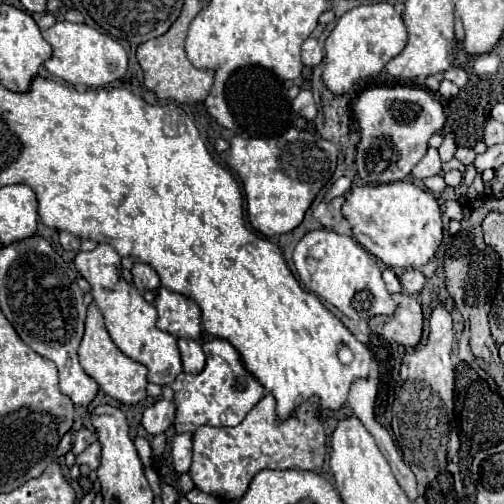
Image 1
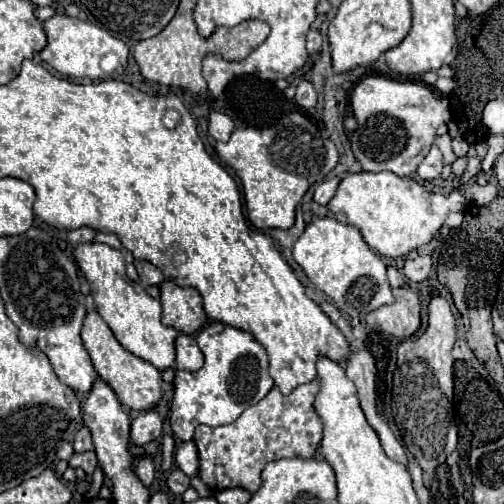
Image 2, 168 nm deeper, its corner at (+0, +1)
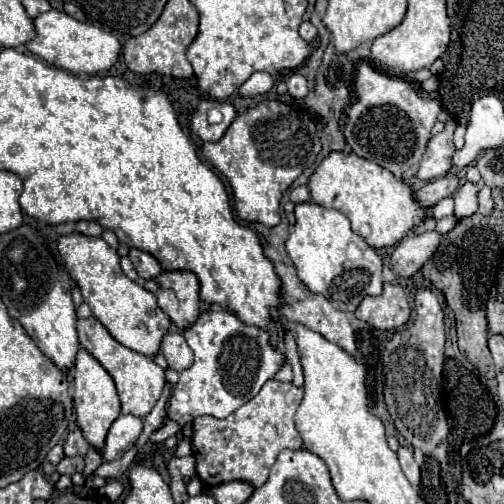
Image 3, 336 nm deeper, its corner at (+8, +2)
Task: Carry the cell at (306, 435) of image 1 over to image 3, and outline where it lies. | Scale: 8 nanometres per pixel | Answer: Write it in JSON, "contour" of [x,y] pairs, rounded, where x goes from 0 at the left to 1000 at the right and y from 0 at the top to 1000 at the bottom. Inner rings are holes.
{"contour":[[[532,754],[520,774],[484,806],[464,813],[452,829],[393,825],[385,833],[381,893],[389,909],[389,933],[405,960],[429,964],[456,952],[496,956],[504,968],[520,964],[532,948],[548,905],[563,893],[599,889],[599,869],[583,845],[583,821],[599,798],[599,770]]]}

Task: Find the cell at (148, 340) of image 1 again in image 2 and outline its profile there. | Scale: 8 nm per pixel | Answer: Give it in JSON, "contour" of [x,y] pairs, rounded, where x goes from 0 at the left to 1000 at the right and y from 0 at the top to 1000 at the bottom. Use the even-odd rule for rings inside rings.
{"contour":[[[163,482],[147,494],[147,510],[159,538],[179,562],[194,621],[222,653],[230,677],[262,704],[302,720],[313,736],[337,732],[349,716],[345,677],[353,657],[317,641],[317,625],[321,625],[317,597],[302,593],[286,573],[254,558],[246,538],[246,506],[234,494],[206,482]]]}

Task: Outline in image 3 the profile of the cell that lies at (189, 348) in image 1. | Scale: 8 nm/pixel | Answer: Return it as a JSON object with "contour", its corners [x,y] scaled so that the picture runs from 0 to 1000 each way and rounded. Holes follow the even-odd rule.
{"contour":[[[333,659],[321,671],[321,702],[333,714],[333,730],[361,738],[381,726],[381,694],[357,659]]]}

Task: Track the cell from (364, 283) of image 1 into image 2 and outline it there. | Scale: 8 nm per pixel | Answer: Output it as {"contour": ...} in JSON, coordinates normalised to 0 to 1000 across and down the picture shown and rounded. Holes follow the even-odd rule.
{"contour":[[[659,427],[627,431],[615,446],[607,446],[603,462],[583,482],[579,502],[583,518],[603,534],[623,569],[659,589],[667,609],[694,629],[714,629],[758,605],[782,601],[758,514],[734,498],[706,450],[683,446]]]}

